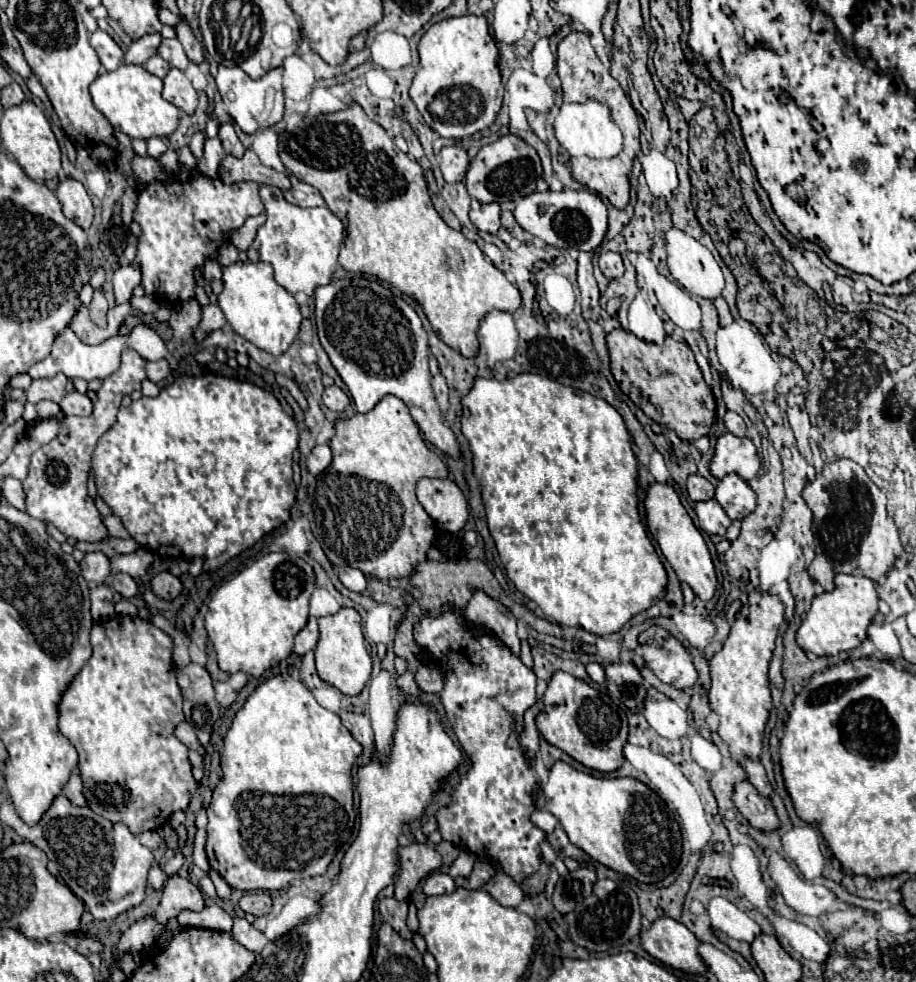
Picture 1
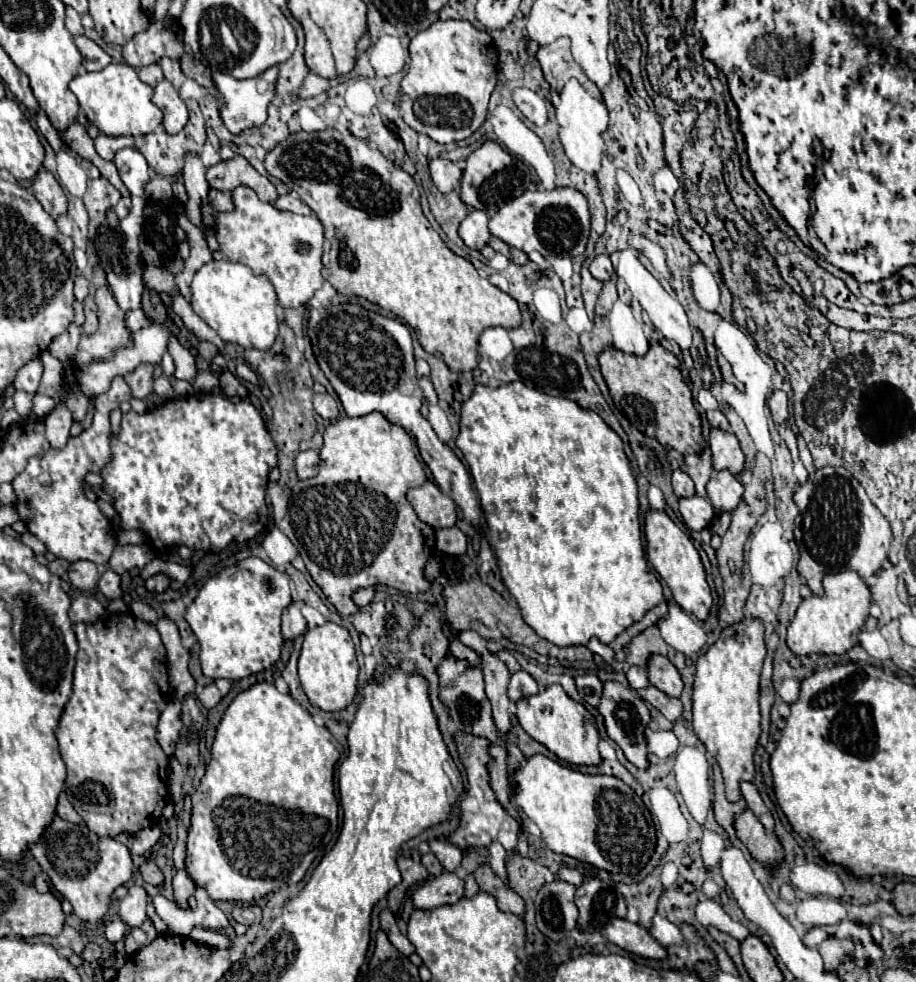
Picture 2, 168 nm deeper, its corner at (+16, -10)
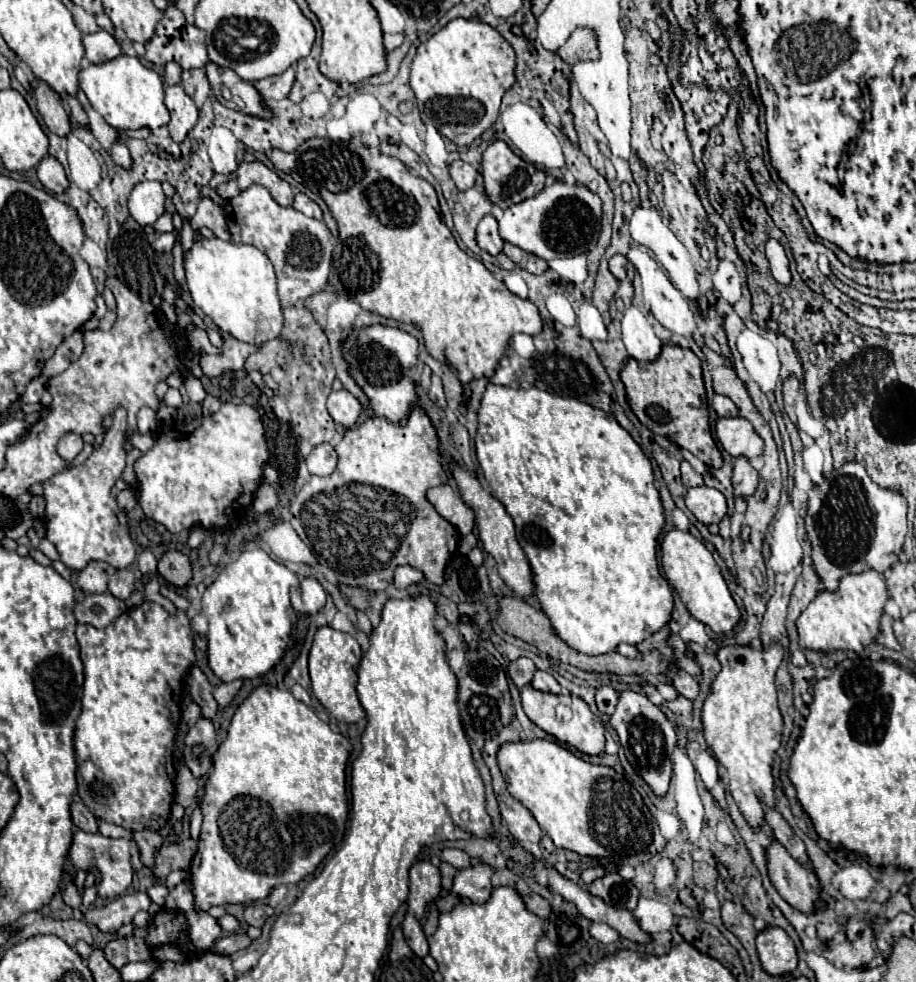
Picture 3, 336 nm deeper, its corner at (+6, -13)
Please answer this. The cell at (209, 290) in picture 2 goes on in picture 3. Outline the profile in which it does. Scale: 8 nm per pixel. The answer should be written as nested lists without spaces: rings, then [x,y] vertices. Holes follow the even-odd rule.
[[[198,234],[184,260],[188,290],[194,304],[200,306],[222,332],[240,342],[258,346],[280,336],[284,318],[276,292],[276,274],[264,252],[254,246],[224,242],[220,238],[204,238]]]

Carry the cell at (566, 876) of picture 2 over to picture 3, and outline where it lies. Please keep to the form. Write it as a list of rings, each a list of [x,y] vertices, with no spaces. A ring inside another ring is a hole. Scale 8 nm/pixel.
[[[596,866],[596,868],[588,868],[588,870],[582,870],[580,872],[580,880],[588,886],[592,884],[596,878],[602,878],[604,876],[604,868],[602,866]]]

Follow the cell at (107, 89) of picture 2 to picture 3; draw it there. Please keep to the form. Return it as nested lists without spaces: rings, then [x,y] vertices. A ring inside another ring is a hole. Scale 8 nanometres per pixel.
[[[118,56],[100,66],[88,66],[80,70],[80,88],[90,100],[92,108],[118,130],[160,128],[170,122],[170,114],[164,106],[164,84],[158,72],[140,64],[138,58]]]

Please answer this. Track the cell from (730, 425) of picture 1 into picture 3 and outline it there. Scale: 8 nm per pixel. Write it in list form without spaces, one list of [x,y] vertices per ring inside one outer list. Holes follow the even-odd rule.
[[[714,396],[714,402],[712,402],[712,408],[716,410],[716,414],[718,414],[718,418],[722,418],[722,416],[738,416],[738,408],[736,408],[736,404],[730,400],[730,398],[726,398],[726,396]]]

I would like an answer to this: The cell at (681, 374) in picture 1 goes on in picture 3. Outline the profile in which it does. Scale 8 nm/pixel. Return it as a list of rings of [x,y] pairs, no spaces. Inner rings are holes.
[[[664,346],[654,362],[638,362],[630,358],[626,368],[622,368],[620,378],[624,382],[632,412],[648,430],[692,452],[710,468],[722,466],[722,456],[708,424],[708,400],[700,360],[690,350],[680,346]]]

